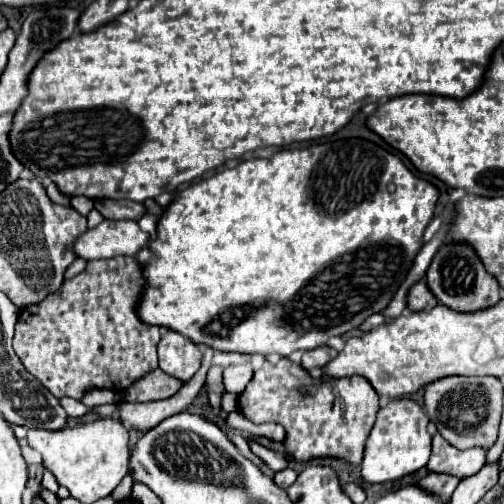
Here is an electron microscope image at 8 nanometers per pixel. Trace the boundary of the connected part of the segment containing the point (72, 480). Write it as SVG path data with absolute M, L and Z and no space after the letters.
M103 417L89 423L79 421L75 425L65 425L59 431L29 429L27 445L41 453L43 465L57 477L59 485L65 485L81 503L93 503L107 497L125 473L129 473L129 429L117 417Z

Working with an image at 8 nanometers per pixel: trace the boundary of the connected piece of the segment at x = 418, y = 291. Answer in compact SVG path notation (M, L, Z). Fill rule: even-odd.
M419 281L411 287L409 291L409 309L413 311L423 311L423 309L433 309L439 301L435 299L435 295L427 289L425 281Z

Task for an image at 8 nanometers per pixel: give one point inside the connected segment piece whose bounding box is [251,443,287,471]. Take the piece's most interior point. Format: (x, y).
(277, 462)

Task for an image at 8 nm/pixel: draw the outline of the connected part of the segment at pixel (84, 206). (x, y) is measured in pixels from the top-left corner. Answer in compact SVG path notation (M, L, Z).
M85 196L72 197L70 205L83 216L87 216L94 208L94 201Z

